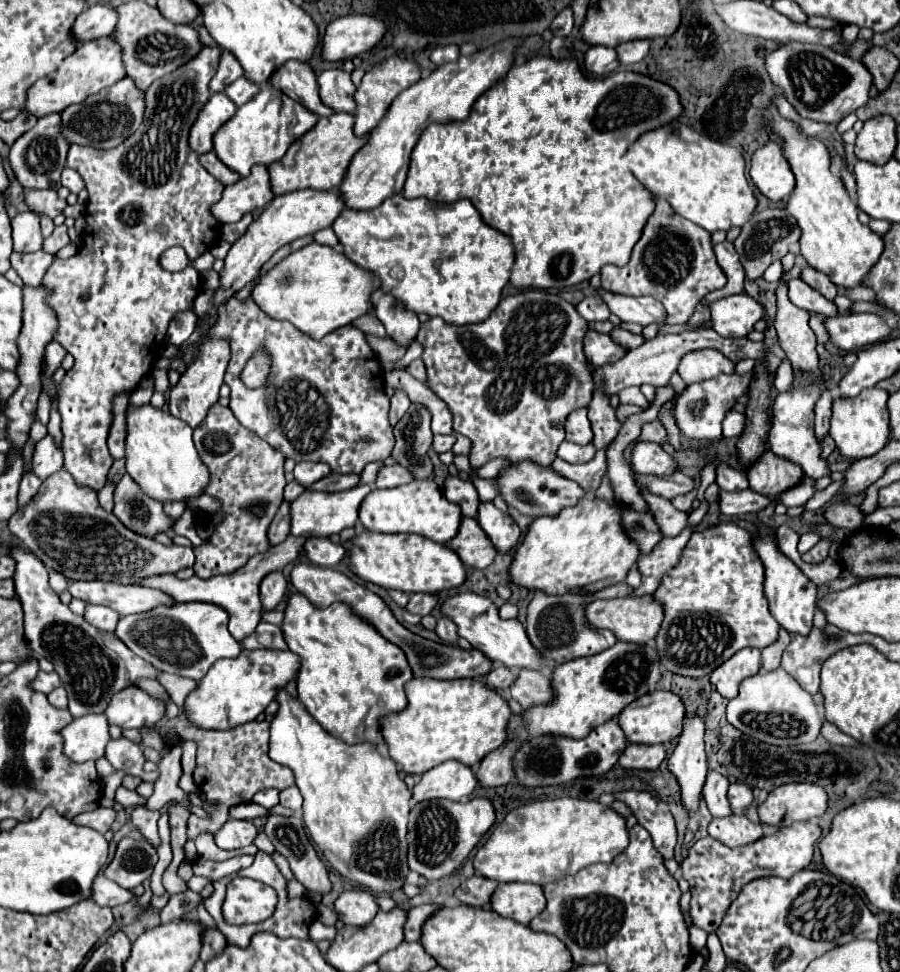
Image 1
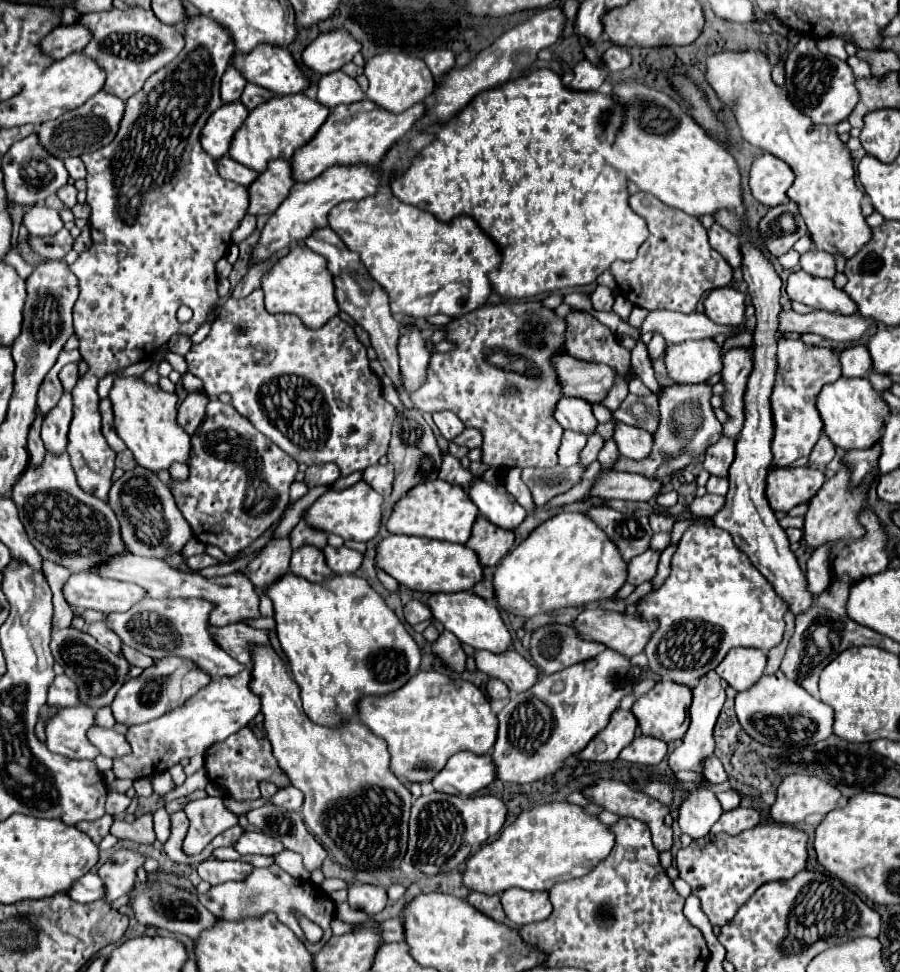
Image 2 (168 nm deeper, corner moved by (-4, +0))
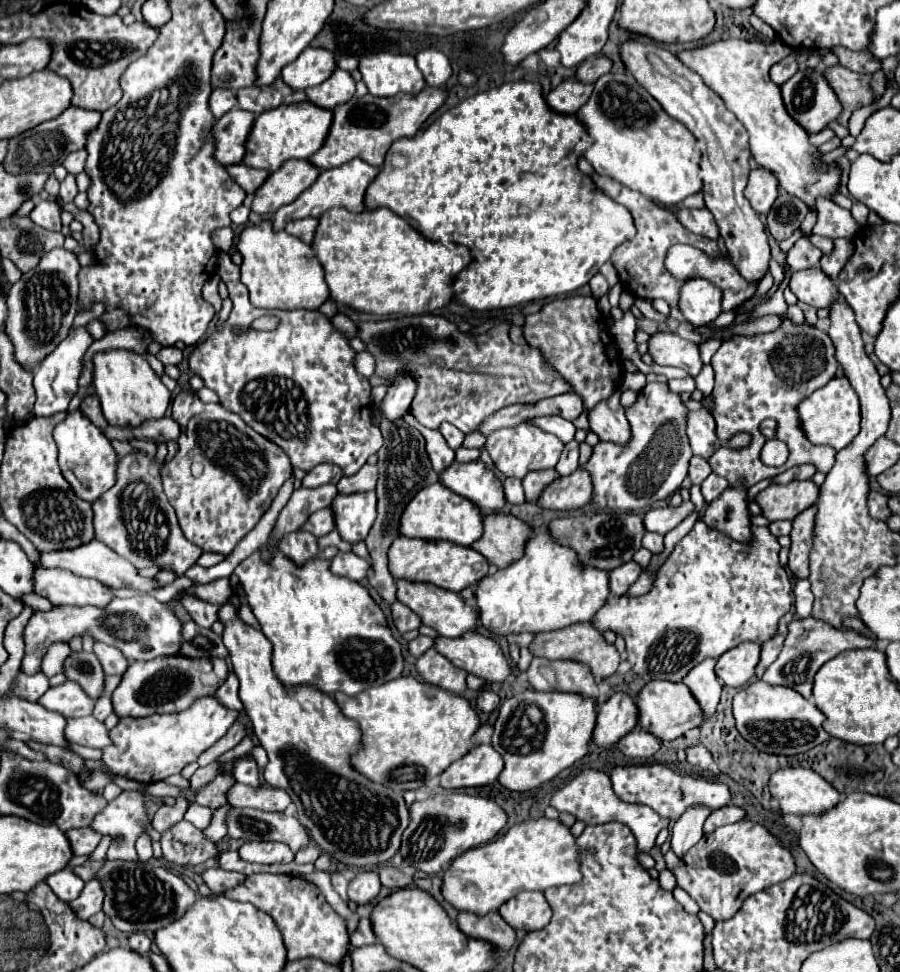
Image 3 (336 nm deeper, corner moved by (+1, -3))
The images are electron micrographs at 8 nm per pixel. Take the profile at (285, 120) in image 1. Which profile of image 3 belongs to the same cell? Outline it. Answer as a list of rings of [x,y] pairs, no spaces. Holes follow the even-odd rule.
[[[312,102],[288,104],[288,106],[278,106],[276,110],[268,110],[260,114],[252,126],[252,132],[246,142],[244,164],[276,172],[286,160],[292,158],[306,160],[324,146],[330,126],[332,126],[332,110],[324,110],[320,106],[314,106]]]

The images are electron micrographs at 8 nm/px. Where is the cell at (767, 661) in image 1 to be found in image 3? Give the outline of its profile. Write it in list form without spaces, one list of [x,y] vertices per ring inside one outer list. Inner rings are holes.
[[[786,614],[780,618],[780,624],[778,624],[778,632],[762,644],[762,658],[760,658],[760,664],[756,666],[756,676],[760,678],[764,674],[764,670],[778,658],[780,650],[782,650],[782,644],[784,644],[784,638],[788,634],[788,624],[794,620],[792,614]]]

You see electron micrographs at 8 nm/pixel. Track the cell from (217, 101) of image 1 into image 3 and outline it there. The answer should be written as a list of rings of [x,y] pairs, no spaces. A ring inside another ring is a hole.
[[[230,110],[224,118],[216,120],[216,160],[222,166],[240,164],[246,154],[246,138],[254,124],[254,114],[246,110]]]

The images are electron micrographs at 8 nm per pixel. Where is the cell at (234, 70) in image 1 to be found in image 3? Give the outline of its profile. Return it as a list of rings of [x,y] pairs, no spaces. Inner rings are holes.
[[[212,90],[208,106],[210,106],[210,112],[214,114],[214,118],[218,120],[236,106],[236,94],[232,90]]]

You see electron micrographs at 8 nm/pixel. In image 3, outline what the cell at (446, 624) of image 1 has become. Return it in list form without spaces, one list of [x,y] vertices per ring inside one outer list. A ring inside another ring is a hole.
[[[430,648],[426,654],[422,654],[416,660],[416,670],[426,684],[432,684],[432,686],[438,686],[442,690],[454,692],[458,696],[462,696],[466,692],[464,670],[456,670],[452,666],[452,662],[448,662],[444,656],[436,654],[434,648]]]

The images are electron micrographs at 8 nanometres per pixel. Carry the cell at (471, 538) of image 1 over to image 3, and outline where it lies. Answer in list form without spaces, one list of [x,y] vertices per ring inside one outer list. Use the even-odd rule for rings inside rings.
[[[488,512],[484,516],[484,534],[472,544],[490,564],[506,568],[524,554],[524,546],[532,536],[532,528],[520,518],[504,512]]]

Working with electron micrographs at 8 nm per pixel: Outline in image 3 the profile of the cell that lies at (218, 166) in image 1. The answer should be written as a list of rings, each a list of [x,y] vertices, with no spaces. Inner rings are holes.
[[[234,164],[234,166],[228,166],[226,170],[234,178],[234,182],[238,182],[248,194],[254,194],[268,178],[268,170],[254,170],[244,164]]]

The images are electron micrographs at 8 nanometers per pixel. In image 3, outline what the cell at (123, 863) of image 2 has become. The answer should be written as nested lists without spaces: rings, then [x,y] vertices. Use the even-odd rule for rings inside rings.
[[[90,880],[86,882],[84,890],[80,892],[80,896],[72,902],[68,902],[68,906],[74,910],[74,914],[80,920],[88,920],[92,914],[100,912],[100,902],[102,902],[102,890],[100,890],[100,882]]]

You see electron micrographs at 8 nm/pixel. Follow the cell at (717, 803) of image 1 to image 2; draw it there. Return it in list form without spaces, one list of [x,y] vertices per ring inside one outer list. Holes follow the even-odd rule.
[[[713,755],[713,757],[709,757],[707,761],[705,761],[705,777],[707,777],[707,781],[713,781],[715,785],[727,785],[729,783],[729,775],[725,773],[725,769],[723,769],[723,765],[721,765],[721,761]]]

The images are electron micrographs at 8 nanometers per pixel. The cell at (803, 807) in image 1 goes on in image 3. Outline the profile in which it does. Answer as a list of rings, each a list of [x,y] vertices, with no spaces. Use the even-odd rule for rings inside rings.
[[[782,768],[770,776],[770,794],[782,814],[820,814],[838,804],[838,790],[808,768]]]

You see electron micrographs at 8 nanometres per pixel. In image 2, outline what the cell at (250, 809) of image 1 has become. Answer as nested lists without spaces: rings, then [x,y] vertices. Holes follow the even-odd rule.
[[[205,797],[191,801],[183,807],[189,817],[189,833],[185,837],[183,849],[189,855],[199,853],[215,835],[237,825],[239,817],[231,813],[221,797]]]

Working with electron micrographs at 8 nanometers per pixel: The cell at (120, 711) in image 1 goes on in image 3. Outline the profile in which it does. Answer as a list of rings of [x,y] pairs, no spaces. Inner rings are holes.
[[[160,656],[154,660],[146,660],[146,662],[132,662],[128,666],[128,670],[122,676],[122,682],[118,684],[118,688],[112,694],[112,704],[114,704],[114,712],[124,718],[124,716],[132,716],[132,718],[144,718],[144,716],[152,716],[152,714],[166,714],[166,712],[182,712],[186,710],[194,700],[204,698],[204,696],[214,696],[214,692],[218,690],[218,686],[224,684],[224,680],[228,678],[228,666],[224,658],[214,658],[214,656],[206,656],[206,658],[186,658],[180,660],[182,656]]]

